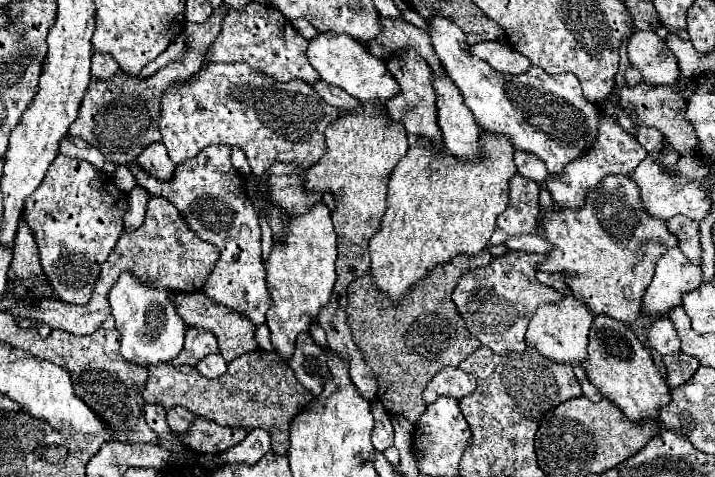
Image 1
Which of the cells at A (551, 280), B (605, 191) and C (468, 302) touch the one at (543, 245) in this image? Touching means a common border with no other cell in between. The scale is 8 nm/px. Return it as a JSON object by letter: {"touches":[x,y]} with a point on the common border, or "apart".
{"A":"apart","B":{"touches":[549,242]},"C":{"touches":[528,252]}}

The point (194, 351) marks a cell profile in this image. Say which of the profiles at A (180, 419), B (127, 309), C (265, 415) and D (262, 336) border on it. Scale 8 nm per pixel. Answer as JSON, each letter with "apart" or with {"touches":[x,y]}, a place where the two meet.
{"A":"apart","B":{"touches":[182,346]},"C":{"touches":[181,365]},"D":"apart"}

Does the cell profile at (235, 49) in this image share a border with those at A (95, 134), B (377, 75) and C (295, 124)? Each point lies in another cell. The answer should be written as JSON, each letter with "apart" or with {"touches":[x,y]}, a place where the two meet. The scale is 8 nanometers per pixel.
{"A":{"touches":[216,36]},"B":{"touches":[310,62]},"C":{"touches":[260,72]}}

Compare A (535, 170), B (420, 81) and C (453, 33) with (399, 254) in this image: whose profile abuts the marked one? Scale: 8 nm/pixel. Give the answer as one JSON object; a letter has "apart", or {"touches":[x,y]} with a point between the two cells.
{"A":{"touches":[513,161]},"B":{"touches":[423,137]},"C":{"touches":[503,136]}}

